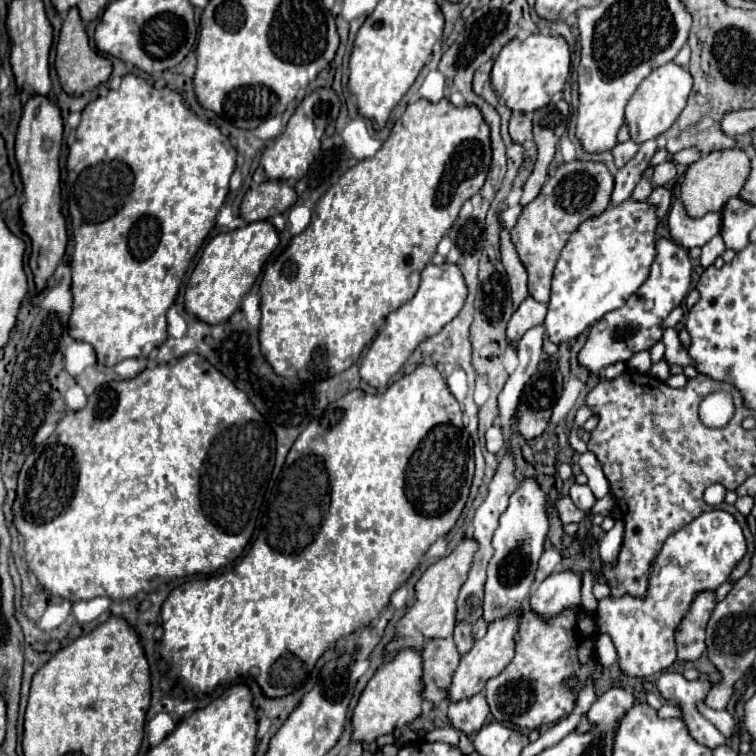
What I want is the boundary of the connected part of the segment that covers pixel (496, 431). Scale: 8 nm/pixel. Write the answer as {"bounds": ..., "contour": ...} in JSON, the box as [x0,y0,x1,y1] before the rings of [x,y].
{"bounds":[485,425,505,453],"contour":[[[493,425],[487,431],[485,439],[487,439],[487,451],[491,451],[491,453],[499,453],[503,449],[503,445],[505,445],[505,439],[501,435],[501,427],[499,425]]]}

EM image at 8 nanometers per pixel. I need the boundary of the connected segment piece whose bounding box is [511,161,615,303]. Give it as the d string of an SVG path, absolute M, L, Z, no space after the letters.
M571 161L555 169L555 175L549 175L537 199L523 207L517 225L511 231L511 241L517 249L517 255L523 267L529 273L529 295L537 301L549 301L549 287L555 263L561 249L565 247L569 235L589 217L601 213L611 203L615 179L605 163L599 161Z

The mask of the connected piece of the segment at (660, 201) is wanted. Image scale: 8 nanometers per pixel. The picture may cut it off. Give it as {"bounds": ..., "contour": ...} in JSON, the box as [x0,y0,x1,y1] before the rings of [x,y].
{"bounds":[649,187,673,219],"contour":[[[655,187],[649,195],[649,203],[651,205],[657,205],[657,217],[659,219],[665,219],[665,215],[669,213],[671,206],[671,197],[673,193],[665,187]]]}

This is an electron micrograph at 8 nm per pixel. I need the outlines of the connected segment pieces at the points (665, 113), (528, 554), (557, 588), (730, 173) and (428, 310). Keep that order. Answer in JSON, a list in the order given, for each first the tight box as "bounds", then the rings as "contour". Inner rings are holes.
[{"bounds":[625,61,693,143],"contour":[[[673,61],[653,69],[651,75],[643,79],[643,83],[637,87],[637,91],[631,95],[631,99],[625,107],[625,123],[629,125],[629,133],[635,143],[643,143],[643,141],[649,141],[649,139],[661,135],[677,121],[679,113],[683,111],[683,107],[687,103],[687,97],[691,91],[691,81],[693,81],[691,73]]]},{"bounds":[483,477,547,621],"contour":[[[527,477],[519,483],[515,493],[509,499],[509,507],[499,517],[499,527],[493,537],[493,557],[487,567],[485,581],[485,603],[483,603],[483,619],[493,621],[497,617],[507,615],[513,609],[519,609],[535,581],[537,561],[543,553],[547,541],[547,495],[537,483],[535,477]]]},{"bounds":[531,571,581,619],"contour":[[[559,571],[549,575],[531,593],[531,609],[549,619],[565,607],[577,607],[581,603],[581,577],[573,571]]]},{"bounds":[681,147,751,219],"contour":[[[739,147],[711,151],[705,157],[701,157],[699,161],[695,161],[693,165],[689,165],[685,179],[681,183],[681,201],[685,203],[687,213],[697,219],[709,211],[725,209],[729,199],[739,197],[739,193],[741,193],[741,189],[749,177],[749,171],[751,171],[749,157]]]},{"bounds":[361,263,467,389],"contour":[[[443,263],[443,265],[427,265],[421,273],[421,285],[413,299],[403,303],[397,311],[387,315],[385,327],[381,327],[369,345],[363,361],[361,361],[361,379],[367,381],[371,387],[383,389],[387,387],[389,379],[403,367],[407,357],[415,351],[415,347],[427,339],[429,335],[439,333],[463,307],[467,297],[467,287],[463,275],[457,265]]]}]

